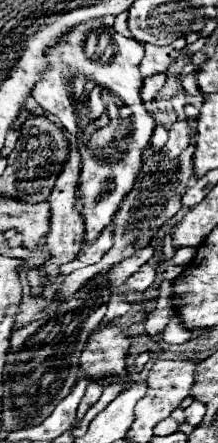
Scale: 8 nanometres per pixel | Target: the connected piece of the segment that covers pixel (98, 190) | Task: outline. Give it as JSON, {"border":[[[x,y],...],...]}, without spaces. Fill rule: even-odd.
{"border":[[[85,21],[69,29],[57,43],[51,43],[45,55],[47,71],[39,77],[31,95],[45,113],[61,121],[69,131],[71,145],[81,153],[81,213],[85,219],[85,243],[93,243],[111,223],[127,191],[131,191],[143,165],[141,153],[155,129],[155,121],[139,97],[143,85],[143,77],[139,75],[143,45],[105,25],[97,27],[97,21]],[[75,75],[83,75],[81,89],[71,83]]]}

